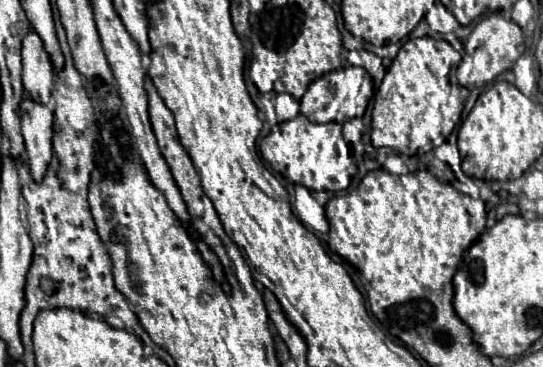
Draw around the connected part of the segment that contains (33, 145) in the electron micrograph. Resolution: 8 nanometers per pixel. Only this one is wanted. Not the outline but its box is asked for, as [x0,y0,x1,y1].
[21,98,53,182]

